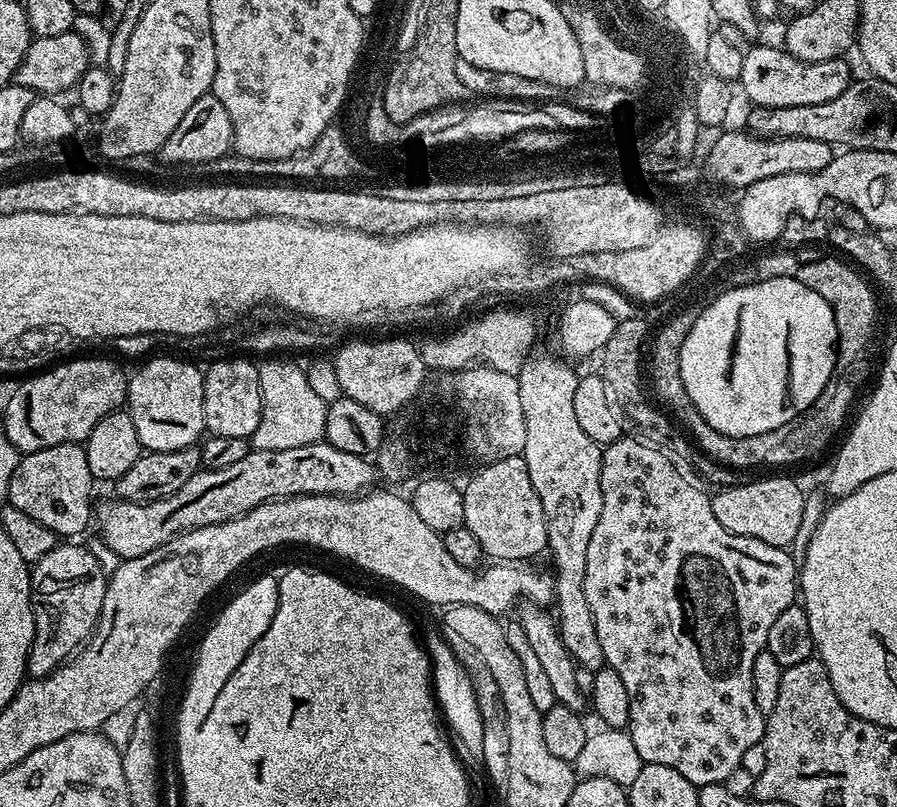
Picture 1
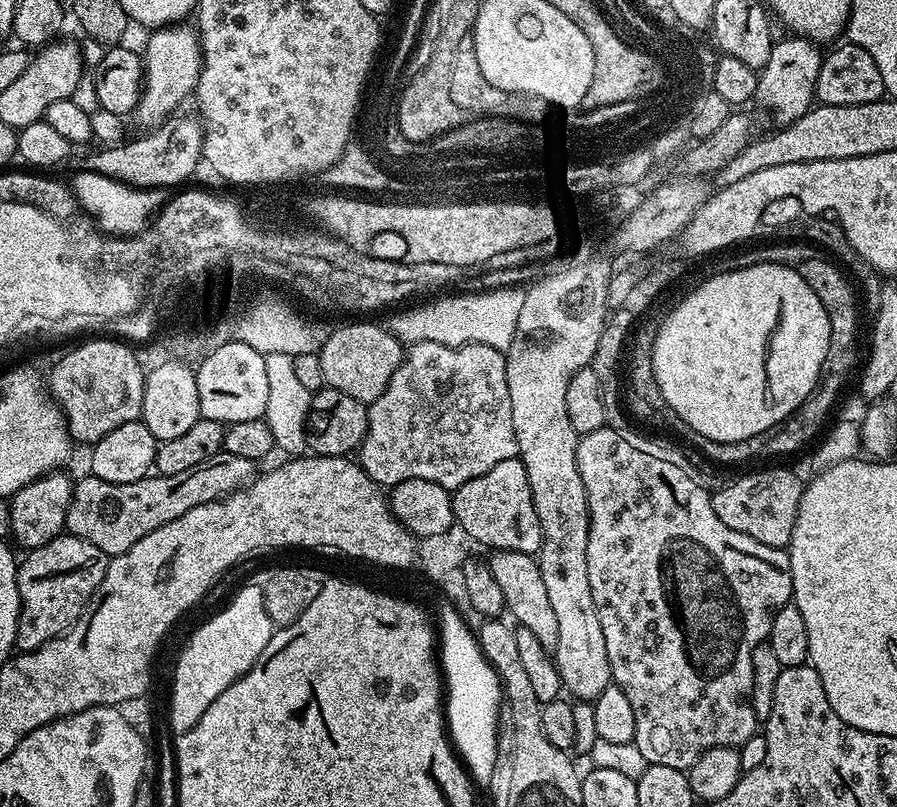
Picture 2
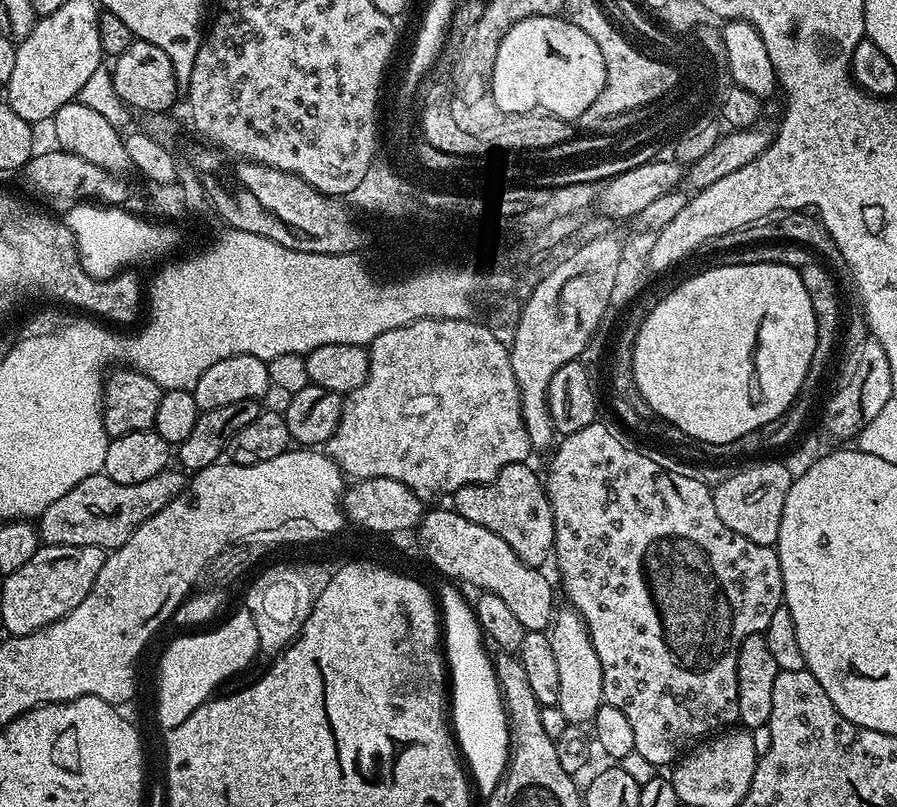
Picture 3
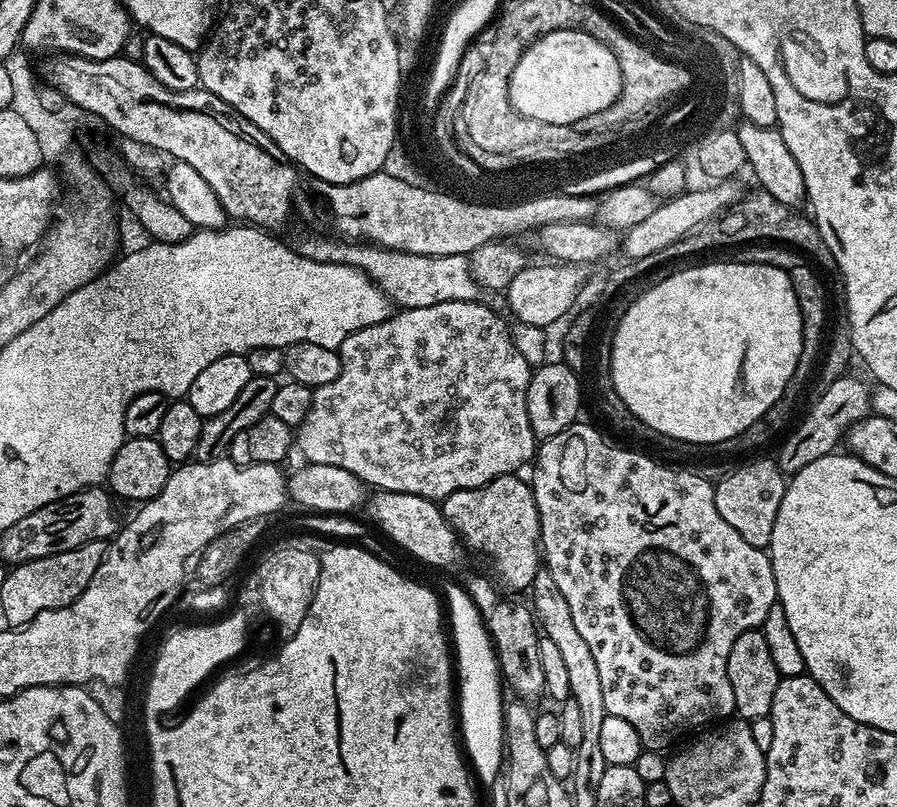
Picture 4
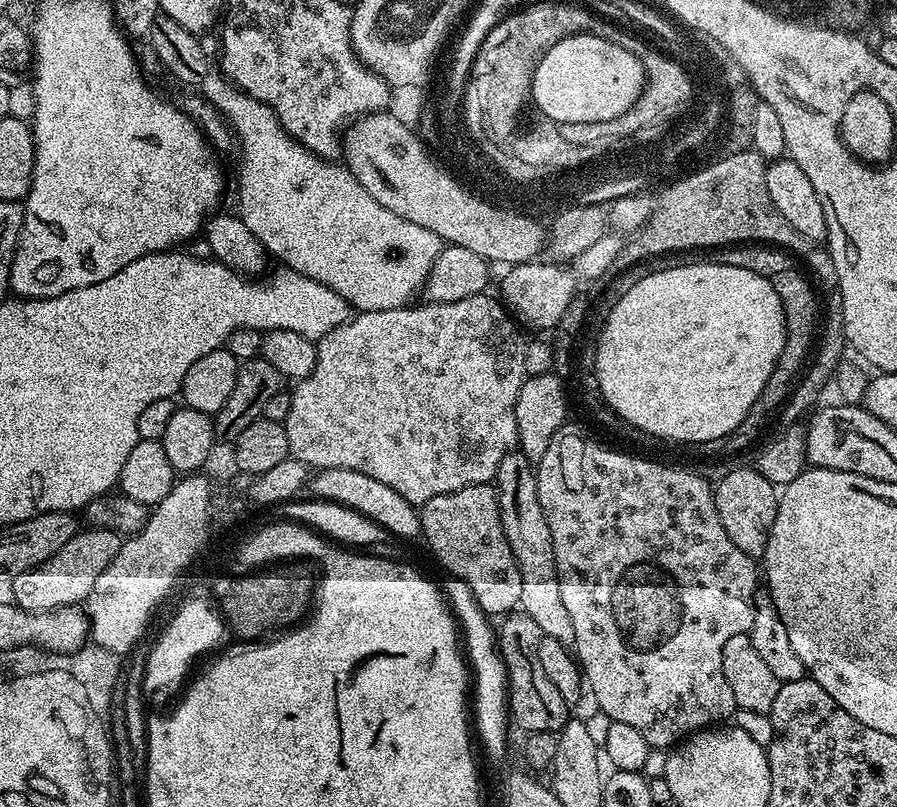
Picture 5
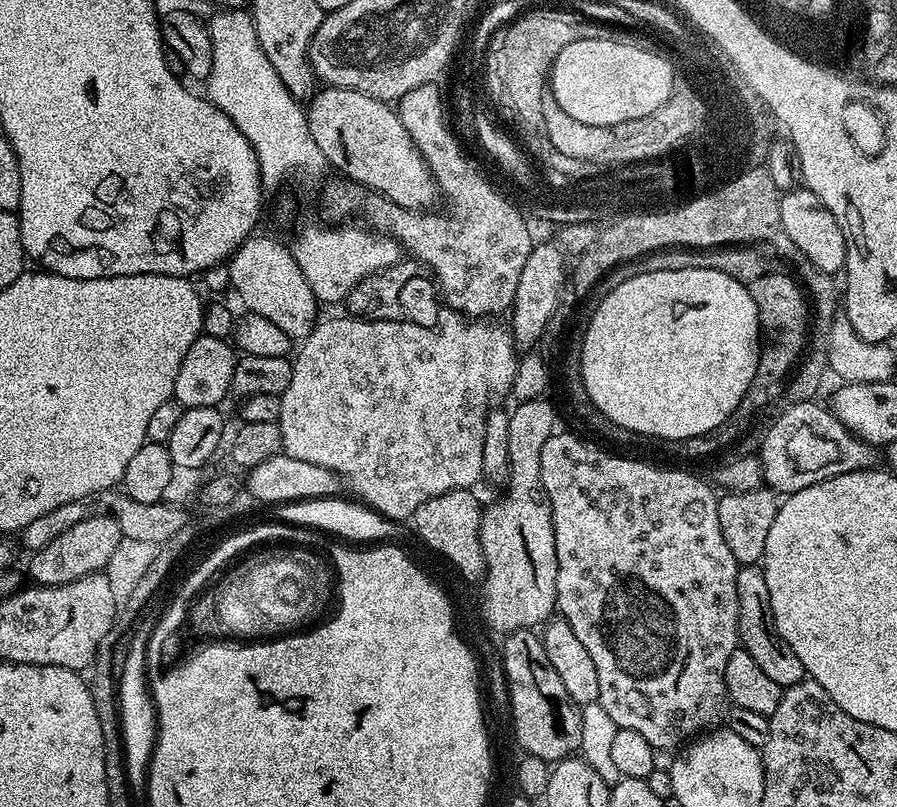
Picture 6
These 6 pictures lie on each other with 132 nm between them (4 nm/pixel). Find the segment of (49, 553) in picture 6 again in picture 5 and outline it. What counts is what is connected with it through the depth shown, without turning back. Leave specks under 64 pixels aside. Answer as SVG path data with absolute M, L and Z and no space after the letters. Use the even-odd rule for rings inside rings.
M99 526L89 529L89 532L77 531L76 536L70 538L62 550L58 550L58 554L10 581L11 603L27 612L53 612L55 608L83 605L90 590L94 590L94 582L98 582L98 574L102 574L102 570L114 562L122 543L121 533L115 530Z

